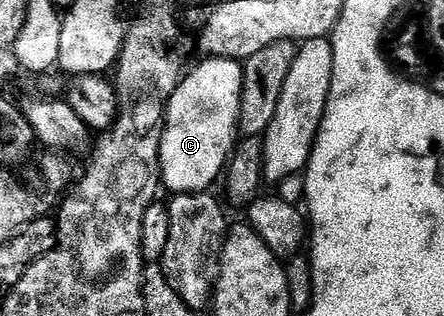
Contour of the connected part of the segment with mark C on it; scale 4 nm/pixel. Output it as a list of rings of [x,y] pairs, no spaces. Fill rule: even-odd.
[[[212,56],[206,57],[205,62],[201,62],[197,67],[190,69],[184,75],[179,83],[177,90],[170,96],[168,106],[165,108],[165,130],[162,132],[161,142],[161,176],[164,185],[170,186],[173,192],[193,192],[189,190],[205,190],[217,177],[222,177],[223,171],[226,169],[227,163],[230,161],[231,155],[234,153],[235,147],[239,142],[239,127],[241,124],[241,98],[245,95],[245,82],[247,79],[247,70],[241,66],[242,63],[235,58],[215,58]]]

